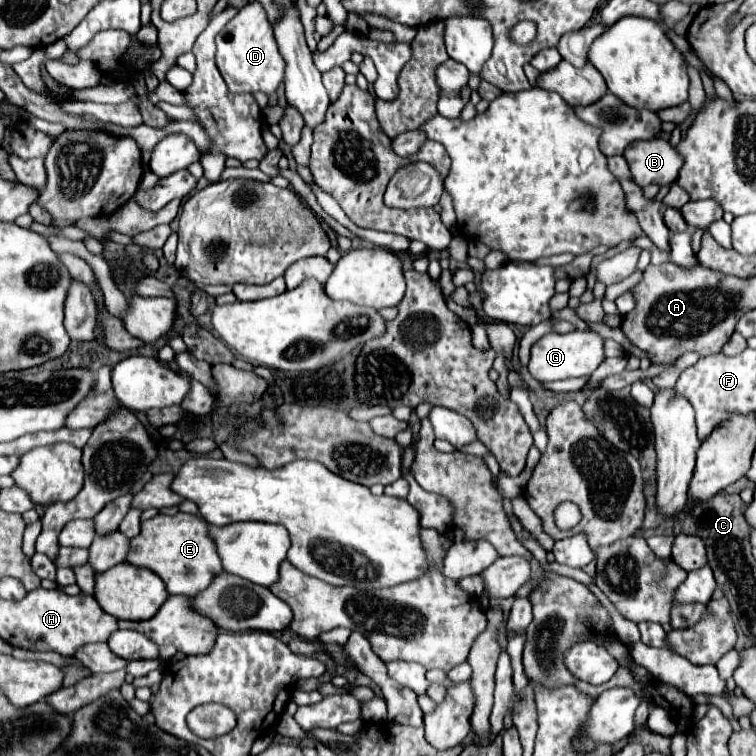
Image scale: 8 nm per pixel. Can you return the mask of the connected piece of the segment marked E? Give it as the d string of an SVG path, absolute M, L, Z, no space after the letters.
M177 513L177 515L155 515L141 523L141 533L133 537L127 561L137 567L147 567L161 575L169 595L195 597L209 587L215 575L225 569L217 555L217 547L209 535L209 523L201 515Z

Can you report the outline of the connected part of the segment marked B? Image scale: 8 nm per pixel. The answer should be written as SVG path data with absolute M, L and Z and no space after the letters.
M661 137L633 141L629 149L625 149L625 159L629 161L629 169L641 187L651 183L669 185L677 181L683 167L683 157L667 139Z

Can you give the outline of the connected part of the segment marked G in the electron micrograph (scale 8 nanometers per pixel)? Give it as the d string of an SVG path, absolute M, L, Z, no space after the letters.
M587 327L585 331L571 331L565 335L547 333L531 347L531 361L527 365L529 373L543 383L567 377L589 377L605 359L603 343L605 339L591 327Z

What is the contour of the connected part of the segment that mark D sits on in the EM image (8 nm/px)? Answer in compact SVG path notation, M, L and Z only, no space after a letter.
M257 1L247 3L243 9L239 9L237 17L233 17L233 21L229 21L225 29L221 29L215 43L217 43L215 63L231 93L259 93L261 91L265 95L273 95L277 91L277 87L283 81L285 61L273 37L273 27L269 25L265 17L265 9L261 9Z

